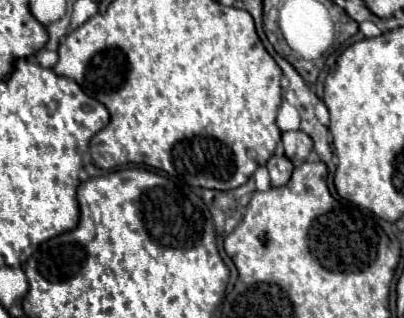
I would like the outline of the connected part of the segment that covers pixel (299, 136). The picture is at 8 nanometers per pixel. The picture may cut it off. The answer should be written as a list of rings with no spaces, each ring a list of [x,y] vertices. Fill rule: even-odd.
[[[287,131],[283,133],[283,147],[285,147],[285,157],[289,161],[293,161],[295,165],[297,163],[303,163],[309,155],[309,151],[313,149],[313,141],[307,133],[303,131]]]

